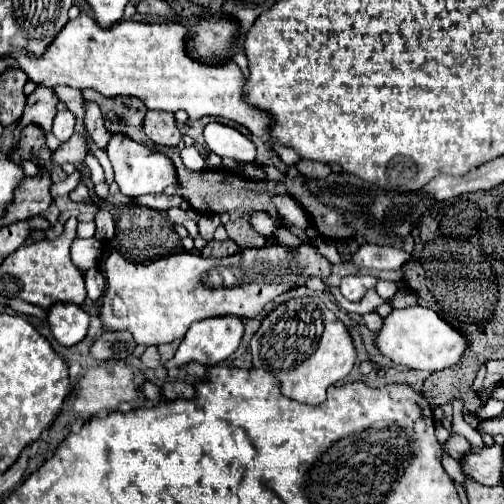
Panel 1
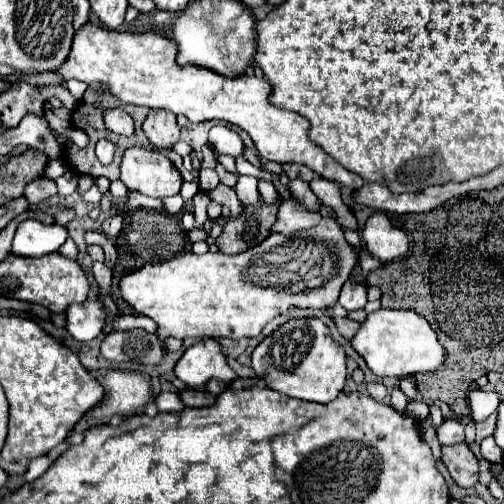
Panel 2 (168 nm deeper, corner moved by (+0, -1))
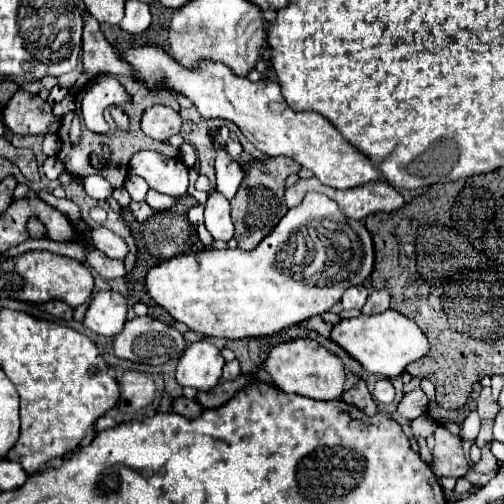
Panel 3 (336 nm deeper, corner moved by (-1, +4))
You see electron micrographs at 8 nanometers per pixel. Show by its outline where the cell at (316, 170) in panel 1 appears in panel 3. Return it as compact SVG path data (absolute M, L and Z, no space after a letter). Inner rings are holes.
M279 156L267 160L255 160L251 168L247 168L247 178L237 190L237 196L231 200L231 218L235 224L235 240L241 250L253 250L285 216L285 180L289 174L297 174L301 164L293 158Z

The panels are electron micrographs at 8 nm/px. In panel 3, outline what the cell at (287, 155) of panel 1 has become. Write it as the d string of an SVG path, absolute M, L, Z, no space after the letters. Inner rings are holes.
M151 44L119 48L117 54L135 70L137 82L149 92L169 90L189 98L203 118L225 118L235 122L259 152L267 156L295 158L331 188L355 188L371 180L381 180L381 172L373 168L361 152L349 146L349 142L345 142L323 116L317 112L293 112L283 100L275 80L265 78L251 82L249 78L233 74L229 66L211 60L201 60L195 68L185 68L163 48Z

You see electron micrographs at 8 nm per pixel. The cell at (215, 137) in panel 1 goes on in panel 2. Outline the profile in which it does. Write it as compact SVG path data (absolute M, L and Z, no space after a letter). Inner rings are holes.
M216 125L210 129L210 143L218 155L226 153L226 155L238 157L238 155L242 155L242 149L244 149L244 143L238 137L238 133L234 133L232 129L228 129L224 125Z

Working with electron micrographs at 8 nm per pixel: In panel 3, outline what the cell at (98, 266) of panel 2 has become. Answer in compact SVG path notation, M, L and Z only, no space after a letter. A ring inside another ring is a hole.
M99 290L85 312L83 326L101 336L115 336L125 324L127 302L121 294L111 290Z

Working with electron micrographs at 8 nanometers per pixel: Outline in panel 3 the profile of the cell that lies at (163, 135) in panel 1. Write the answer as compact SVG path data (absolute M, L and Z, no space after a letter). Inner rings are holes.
M153 106L145 110L143 120L141 120L141 130L153 140L167 142L171 136L179 134L181 116L169 106Z

